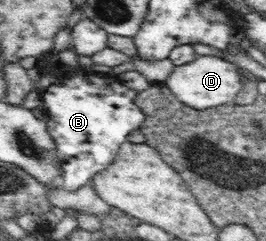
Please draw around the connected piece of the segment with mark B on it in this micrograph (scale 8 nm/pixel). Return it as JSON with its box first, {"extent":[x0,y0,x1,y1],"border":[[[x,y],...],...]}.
{"extent":[40,26,143,192],"border":[[[67,26],[56,33],[52,49],[54,54],[47,57],[50,72],[52,71],[54,76],[60,78],[60,81],[58,81],[58,84],[52,84],[40,91],[43,112],[46,116],[45,123],[56,147],[57,161],[60,161],[61,164],[64,189],[70,192],[89,185],[96,175],[107,170],[118,154],[120,145],[128,141],[129,135],[140,127],[143,119],[140,108],[133,101],[137,91],[124,86],[118,77],[89,75],[80,69],[72,71],[64,68],[65,65],[58,59],[58,52],[73,47],[72,30],[73,28]]]}

